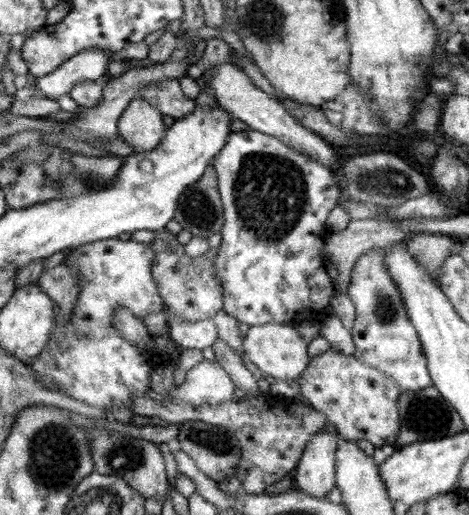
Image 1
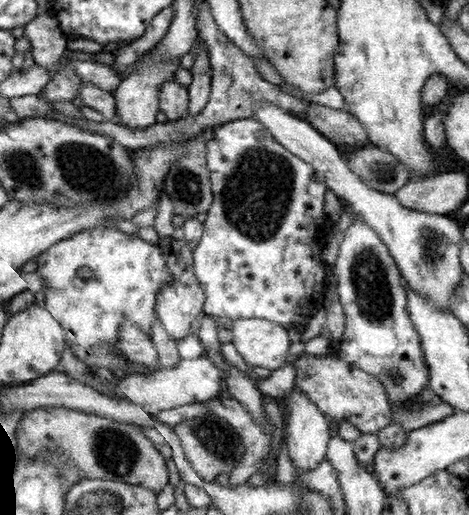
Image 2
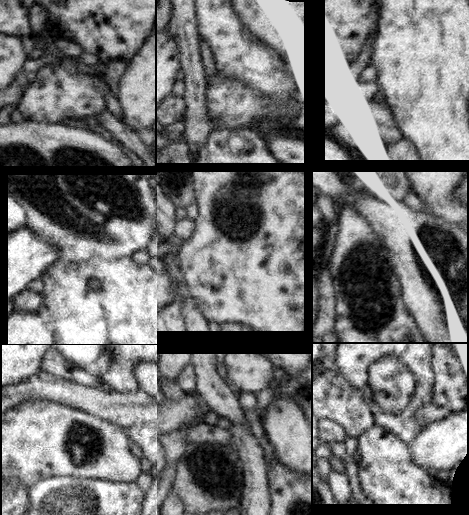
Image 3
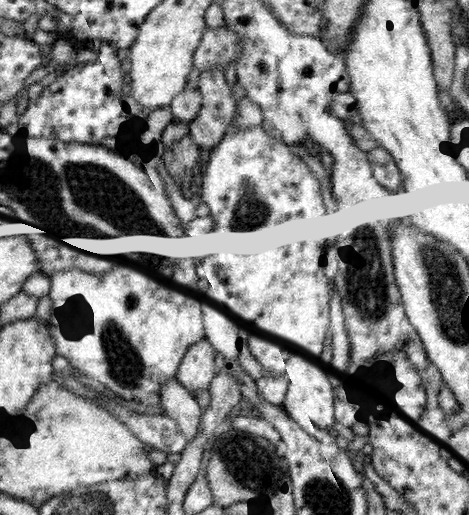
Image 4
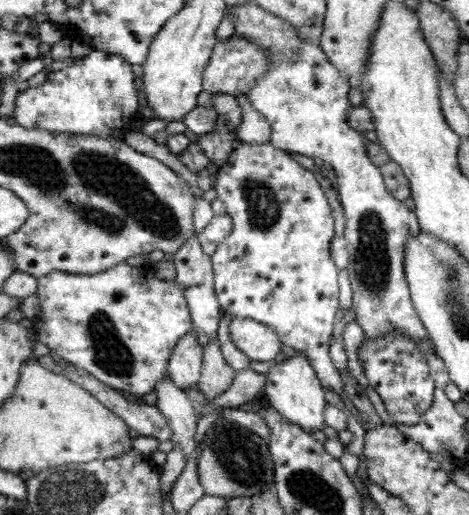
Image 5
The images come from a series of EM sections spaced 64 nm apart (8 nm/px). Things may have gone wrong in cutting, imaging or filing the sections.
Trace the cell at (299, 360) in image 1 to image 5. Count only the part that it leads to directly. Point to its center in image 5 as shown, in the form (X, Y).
(258, 342)

